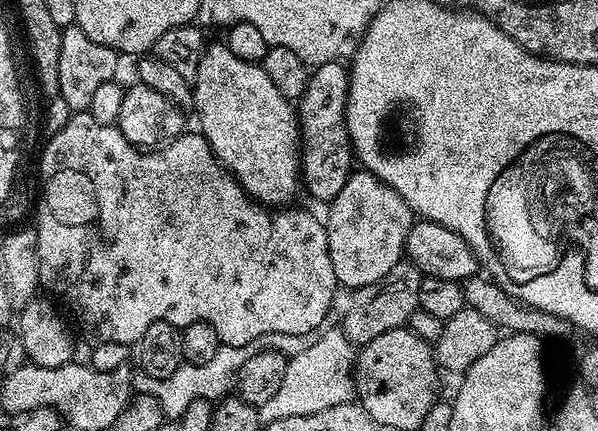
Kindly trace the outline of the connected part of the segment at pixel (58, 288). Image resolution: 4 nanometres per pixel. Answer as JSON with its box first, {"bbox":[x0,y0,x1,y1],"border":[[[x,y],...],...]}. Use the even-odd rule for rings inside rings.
{"bbox":[35,111,339,346],"border":[[[85,111],[70,116],[67,127],[63,127],[63,131],[54,133],[48,138],[45,154],[41,157],[41,202],[37,205],[37,225],[35,224],[40,284],[44,288],[46,285],[59,300],[69,304],[69,309],[77,316],[82,331],[90,333],[94,337],[92,340],[97,343],[114,341],[128,346],[133,345],[129,337],[117,337],[117,313],[121,313],[121,309],[125,309],[129,317],[137,317],[137,321],[129,321],[129,325],[137,325],[137,329],[145,331],[156,321],[166,321],[178,327],[193,325],[196,321],[205,321],[217,332],[218,338],[227,345],[252,346],[253,340],[256,342],[269,332],[311,331],[328,315],[334,294],[339,289],[335,267],[331,263],[329,254],[324,220],[320,216],[317,218],[315,214],[308,213],[305,209],[293,209],[290,213],[277,211],[274,212],[277,214],[273,218],[269,218],[270,210],[262,207],[246,193],[244,184],[222,164],[204,136],[189,136],[172,138],[168,144],[156,151],[142,151],[129,142],[116,125],[96,125]],[[307,297],[315,299],[317,305],[313,303],[307,305]]]}

